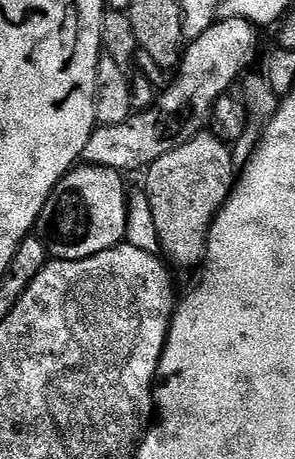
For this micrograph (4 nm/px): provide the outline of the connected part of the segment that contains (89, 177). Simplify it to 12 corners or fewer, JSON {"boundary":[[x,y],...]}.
{"boundary":[[78,165],[36,224],[54,259],[125,240],[123,172]]}

